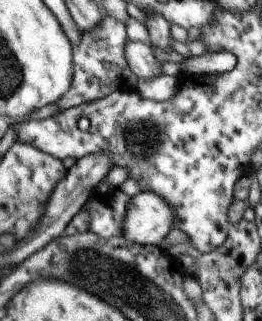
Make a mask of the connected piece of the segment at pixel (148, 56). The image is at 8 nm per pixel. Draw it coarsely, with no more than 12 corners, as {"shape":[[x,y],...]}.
{"shape":[[127,39],[125,54],[134,76],[160,75],[151,45]]}

